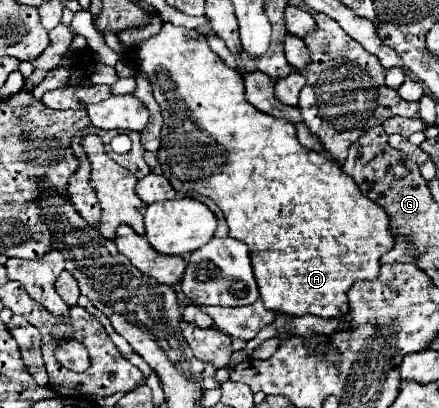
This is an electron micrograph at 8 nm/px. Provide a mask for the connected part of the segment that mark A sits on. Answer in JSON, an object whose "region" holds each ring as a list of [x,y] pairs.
{"region":[[[169,22],[163,24],[161,32],[153,38],[149,38],[149,42],[141,42],[139,46],[139,64],[141,70],[145,70],[145,74],[149,74],[149,82],[153,86],[153,96],[157,100],[157,104],[161,106],[161,114],[163,114],[163,130],[161,130],[161,148],[157,152],[157,160],[163,168],[163,176],[171,182],[171,186],[183,194],[183,196],[207,196],[211,198],[225,214],[225,220],[229,224],[229,236],[237,238],[239,242],[245,242],[249,248],[249,256],[251,256],[251,264],[253,264],[253,272],[257,278],[257,286],[261,292],[261,300],[265,304],[265,308],[269,310],[277,310],[279,314],[289,314],[289,316],[305,316],[305,314],[313,314],[319,318],[343,318],[349,312],[347,306],[347,290],[357,282],[357,280],[373,280],[379,274],[379,258],[389,252],[393,248],[393,236],[389,234],[387,228],[387,214],[385,210],[381,210],[379,206],[373,206],[373,202],[369,202],[369,198],[365,198],[359,190],[357,184],[341,172],[339,164],[325,158],[319,152],[313,152],[305,146],[299,144],[297,134],[295,134],[295,126],[285,120],[285,118],[275,118],[269,114],[263,114],[261,110],[257,110],[255,106],[251,106],[245,100],[245,86],[243,86],[243,76],[235,70],[229,68],[207,44],[207,38],[203,34],[199,34],[197,30],[187,30],[187,28],[177,28]]]}

